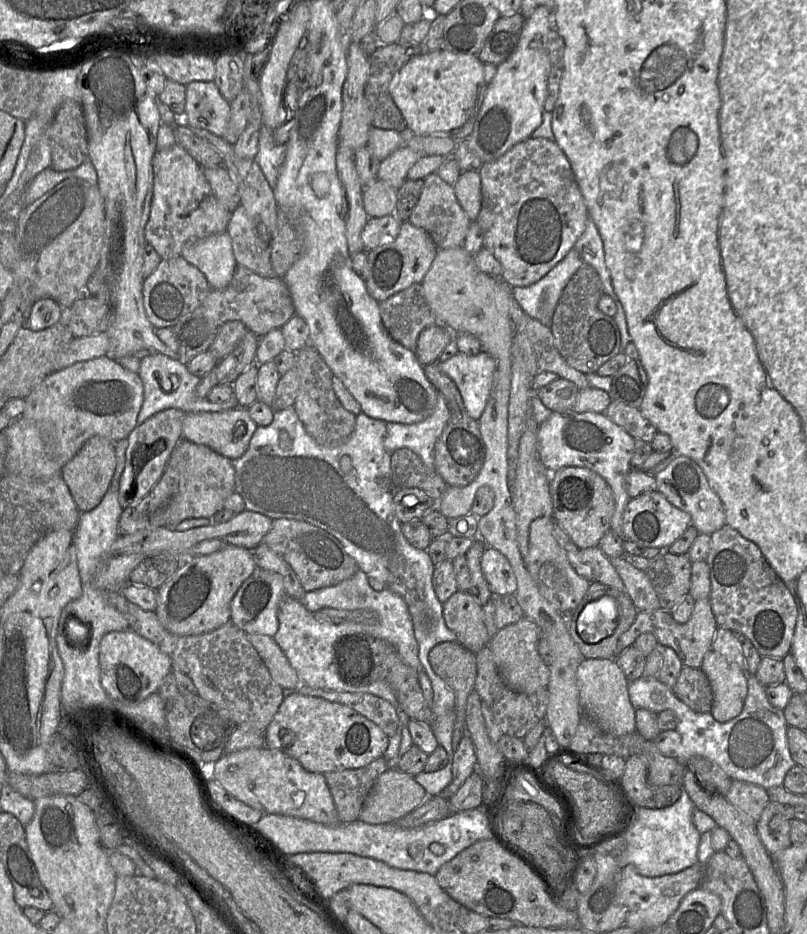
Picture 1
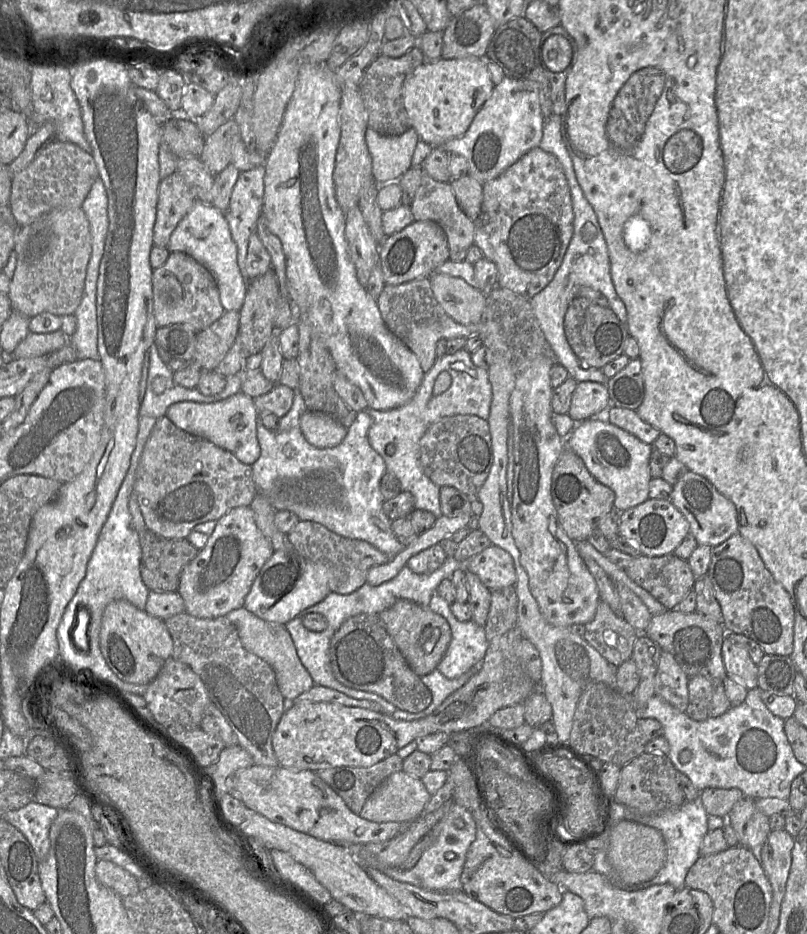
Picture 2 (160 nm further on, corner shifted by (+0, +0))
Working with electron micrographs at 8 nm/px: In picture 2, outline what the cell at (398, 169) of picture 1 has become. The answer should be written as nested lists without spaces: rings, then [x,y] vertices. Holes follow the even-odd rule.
[[[504,76],[503,80],[494,86],[490,97],[479,109],[467,131],[461,137],[433,148],[442,148],[449,154],[456,153],[465,157],[469,164],[468,174],[479,182],[485,183],[504,172],[526,152],[539,146],[545,121],[541,111],[538,84],[531,80]]]

